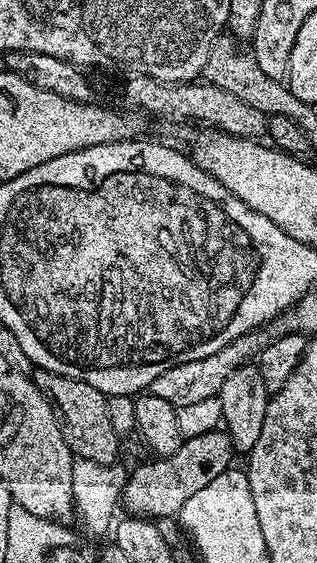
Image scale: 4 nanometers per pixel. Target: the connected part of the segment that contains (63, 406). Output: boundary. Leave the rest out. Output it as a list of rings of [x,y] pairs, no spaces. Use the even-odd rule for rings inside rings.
[[[33,370],[30,378],[55,407],[56,416],[60,419],[62,437],[66,437],[66,445],[70,445],[76,459],[98,461],[98,465],[112,465],[119,460],[116,458],[120,455],[122,439],[116,435],[110,423],[109,396],[94,389],[94,385],[86,385],[86,381],[78,381],[74,377],[62,377],[49,371]]]

